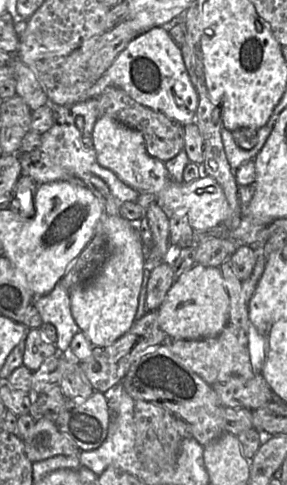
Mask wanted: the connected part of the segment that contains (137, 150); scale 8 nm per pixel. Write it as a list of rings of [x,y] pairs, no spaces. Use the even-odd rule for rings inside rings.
[[[101,116],[94,125],[91,138],[97,162],[137,192],[155,195],[157,205],[168,217],[174,212],[184,212],[190,226],[197,232],[214,228],[229,216],[227,199],[214,178],[205,175],[188,184],[174,182],[165,163],[147,153],[144,138],[139,131],[109,116]]]

